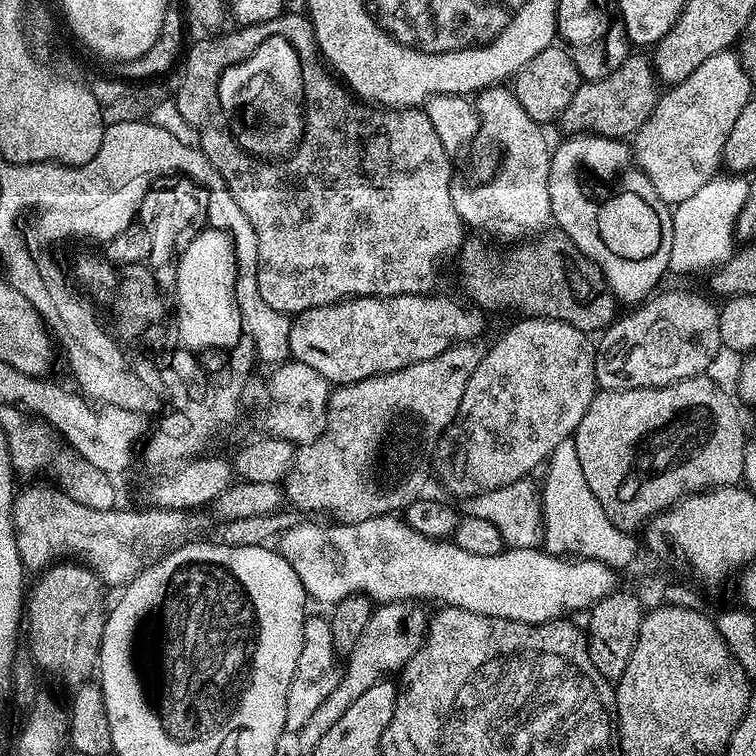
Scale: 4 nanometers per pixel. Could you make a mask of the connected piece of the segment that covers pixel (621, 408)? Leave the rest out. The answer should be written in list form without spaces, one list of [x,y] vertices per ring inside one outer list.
[[[708,374],[691,376],[661,388],[631,388],[621,392],[600,390],[586,414],[582,414],[582,422],[578,422],[574,433],[578,461],[587,485],[607,518],[622,531],[635,533],[655,513],[672,507],[677,500],[693,492],[736,486],[743,481],[742,454],[746,437],[740,412],[736,409],[737,401],[732,401],[710,377]]]

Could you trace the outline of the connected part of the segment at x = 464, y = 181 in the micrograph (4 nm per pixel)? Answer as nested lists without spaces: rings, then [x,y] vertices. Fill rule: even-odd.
[[[511,87],[485,88],[475,97],[474,103],[476,113],[480,115],[480,130],[470,145],[472,169],[461,180],[459,177],[452,182],[454,210],[458,210],[461,220],[471,231],[473,228],[476,232],[485,232],[486,235],[497,236],[500,240],[527,241],[524,240],[527,236],[535,237],[543,233],[552,220],[550,166],[553,149],[550,144],[548,148],[548,140],[544,137],[545,129],[538,122],[534,122],[534,118],[530,118],[526,110],[522,110],[522,102],[518,102]]]

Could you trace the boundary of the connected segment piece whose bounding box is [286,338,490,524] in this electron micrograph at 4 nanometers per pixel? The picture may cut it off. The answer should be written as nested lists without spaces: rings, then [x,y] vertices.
[[[469,338],[459,341],[442,354],[424,361],[422,370],[411,364],[402,370],[339,385],[328,401],[328,425],[313,444],[305,444],[295,453],[292,471],[286,477],[286,496],[304,512],[325,512],[342,524],[366,522],[375,516],[387,516],[407,509],[428,484],[428,459],[442,437],[456,422],[462,406],[462,394],[474,370],[490,347],[489,341]]]

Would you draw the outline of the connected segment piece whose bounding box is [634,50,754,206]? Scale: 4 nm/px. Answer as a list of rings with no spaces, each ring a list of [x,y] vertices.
[[[729,50],[706,58],[706,62],[702,62],[702,66],[690,74],[690,78],[671,85],[661,95],[654,114],[650,114],[634,137],[634,152],[665,204],[675,206],[686,202],[686,198],[702,190],[702,186],[706,186],[706,182],[710,182],[721,171],[726,140],[730,138],[730,130],[734,130],[738,114],[742,114],[742,106],[753,99],[752,88],[754,82],[748,77],[744,60],[735,51]]]

